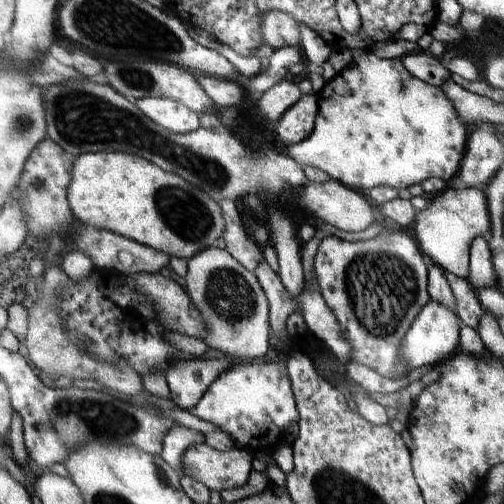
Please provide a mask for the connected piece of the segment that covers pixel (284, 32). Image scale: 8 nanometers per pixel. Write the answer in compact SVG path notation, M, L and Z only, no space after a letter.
M280 11L267 12L263 16L260 32L263 41L274 49L300 48L299 24L289 14Z

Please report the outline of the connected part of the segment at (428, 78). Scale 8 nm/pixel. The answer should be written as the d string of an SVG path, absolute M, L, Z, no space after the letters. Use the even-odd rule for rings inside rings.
M424 51L407 54L401 58L402 64L410 74L437 87L451 78L451 72L442 66L441 60L441 57Z

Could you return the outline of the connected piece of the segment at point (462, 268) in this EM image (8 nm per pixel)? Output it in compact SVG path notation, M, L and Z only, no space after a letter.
M448 185L444 192L434 196L430 206L416 213L413 223L415 240L421 252L444 271L468 280L471 242L474 237L490 230L489 212L482 188Z

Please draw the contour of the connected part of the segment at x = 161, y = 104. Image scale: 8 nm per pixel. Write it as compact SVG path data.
M160 97L131 98L140 112L170 132L189 133L200 128L199 114L172 99Z

